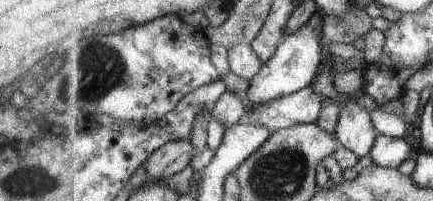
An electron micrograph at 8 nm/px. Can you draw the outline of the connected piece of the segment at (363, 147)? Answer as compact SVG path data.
M349 97L341 103L342 113L335 129L335 136L346 149L353 151L359 158L366 157L373 150L375 139L379 136L374 120L368 109L360 107L356 101L349 101Z

